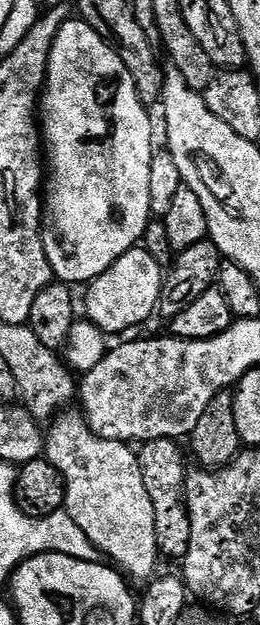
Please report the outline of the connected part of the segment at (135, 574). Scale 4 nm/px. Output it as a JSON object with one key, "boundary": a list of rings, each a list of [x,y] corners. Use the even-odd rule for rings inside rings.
{"boundary":[[[75,413],[58,415],[56,423],[49,430],[47,427],[44,439],[44,454],[48,462],[54,464],[54,468],[58,468],[58,472],[64,477],[63,513],[68,514],[70,520],[74,520],[74,524],[82,528],[82,532],[86,532],[90,544],[94,544],[96,551],[114,564],[115,569],[123,572],[129,579],[137,578],[140,584],[147,583],[157,573],[156,558],[158,559],[160,549],[154,540],[154,504],[150,504],[146,483],[142,480],[137,451],[127,442],[115,442],[98,436],[88,427],[83,413]]]}

